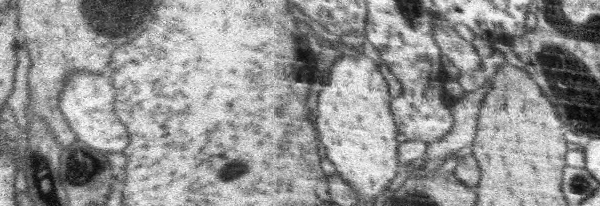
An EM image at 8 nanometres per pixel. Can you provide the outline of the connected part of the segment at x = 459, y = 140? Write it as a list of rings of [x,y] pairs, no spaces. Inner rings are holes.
[[[494,78],[490,79],[481,90],[469,92],[455,105],[450,105],[449,108],[457,123],[441,141],[429,142],[427,161],[445,159],[449,154],[456,153],[464,147],[472,147],[479,127],[479,109],[493,82]]]

